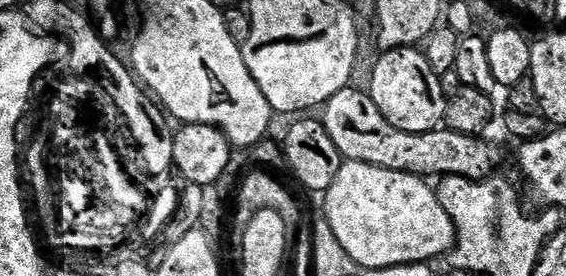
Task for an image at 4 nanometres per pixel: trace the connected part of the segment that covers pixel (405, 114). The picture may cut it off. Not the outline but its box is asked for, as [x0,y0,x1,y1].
[367,46,447,133]

